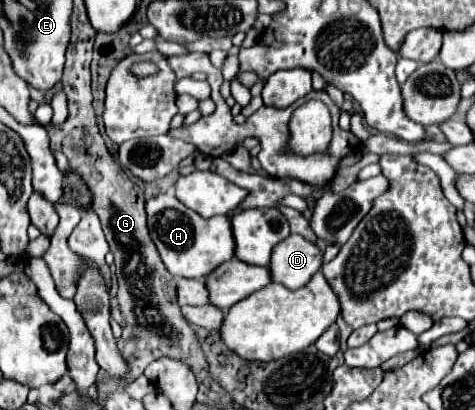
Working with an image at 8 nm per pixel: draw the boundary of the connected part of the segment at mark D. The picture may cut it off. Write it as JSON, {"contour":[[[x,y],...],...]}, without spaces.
{"contour":[[[290,234],[272,252],[270,272],[274,282],[290,290],[302,288],[322,266],[322,250],[304,236]]]}

